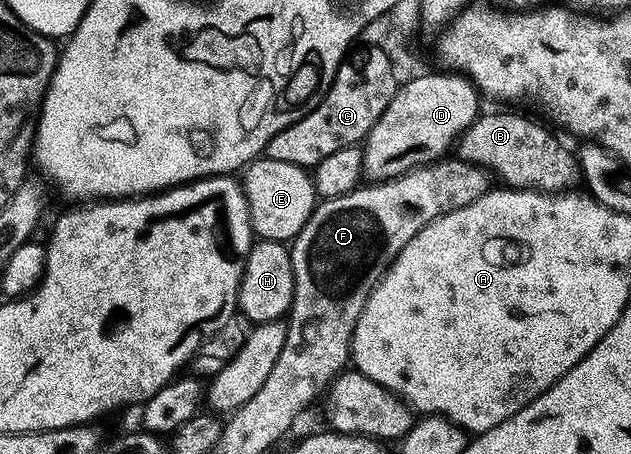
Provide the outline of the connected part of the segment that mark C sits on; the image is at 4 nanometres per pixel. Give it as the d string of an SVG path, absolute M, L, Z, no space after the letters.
M382 46L359 47L352 47L339 63L337 74L321 102L317 102L317 106L313 106L309 114L305 114L285 130L273 134L265 149L266 159L289 162L293 166L311 170L336 150L362 145L369 130L373 130L377 118L385 114L385 106L389 106L397 83L390 56Z

